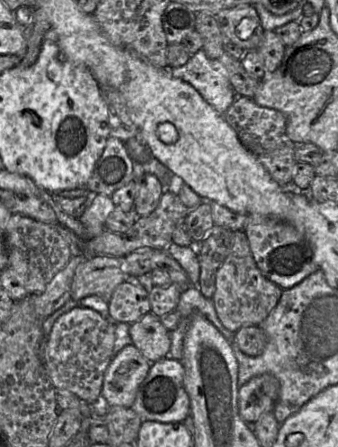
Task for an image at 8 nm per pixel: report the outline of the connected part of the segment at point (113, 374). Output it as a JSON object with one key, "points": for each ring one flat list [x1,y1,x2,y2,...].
{"points":[[134,344,122,348,105,371,100,403,130,408,151,364]]}

